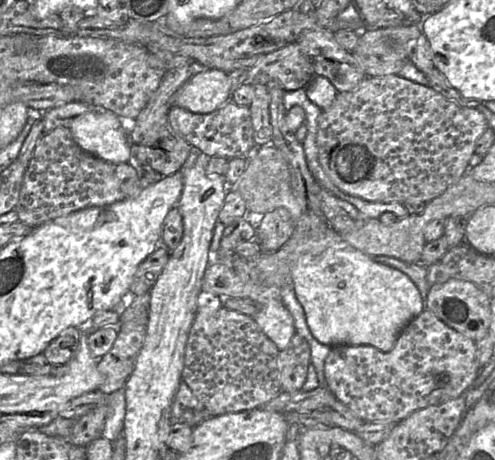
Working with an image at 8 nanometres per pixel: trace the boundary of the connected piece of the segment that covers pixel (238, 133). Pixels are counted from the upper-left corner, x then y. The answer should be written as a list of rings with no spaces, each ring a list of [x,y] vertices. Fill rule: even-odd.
[[[231,100],[219,109],[207,114],[192,113],[173,105],[167,115],[172,129],[193,148],[206,157],[246,158],[257,148],[253,139],[253,128],[249,107],[238,106]]]

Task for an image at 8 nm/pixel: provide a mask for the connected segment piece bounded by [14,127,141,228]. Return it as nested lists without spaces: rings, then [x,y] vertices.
[[[59,127],[37,141],[14,209],[21,222],[36,228],[85,208],[131,199],[140,190],[141,181],[131,163],[115,164],[91,155],[75,142],[69,128]]]

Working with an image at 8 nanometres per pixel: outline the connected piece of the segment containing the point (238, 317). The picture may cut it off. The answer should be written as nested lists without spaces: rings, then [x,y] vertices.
[[[221,307],[211,315],[196,313],[185,346],[181,380],[191,389],[210,416],[261,407],[282,390],[277,366],[280,351],[259,328],[253,317]]]

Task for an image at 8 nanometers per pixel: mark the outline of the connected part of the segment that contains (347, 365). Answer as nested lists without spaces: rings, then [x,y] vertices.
[[[424,309],[399,334],[393,349],[382,352],[371,345],[339,345],[325,359],[326,387],[341,403],[366,422],[398,423],[411,413],[461,396],[479,372],[476,342],[447,326]]]

